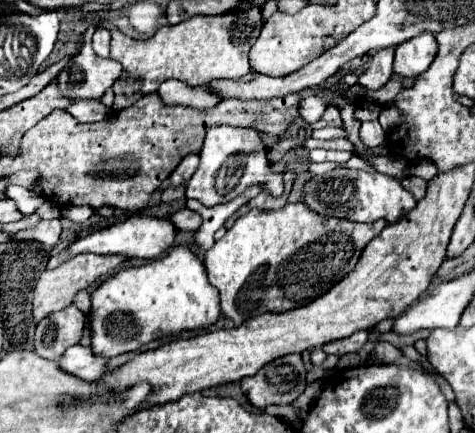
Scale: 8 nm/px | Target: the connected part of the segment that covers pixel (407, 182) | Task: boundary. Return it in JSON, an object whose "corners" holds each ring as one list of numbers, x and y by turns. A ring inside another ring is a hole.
{"corners":[[406,177,406,179,402,179,400,183,402,183,402,187,404,187,406,191,410,191,410,193,414,195,416,201,420,201,420,199,424,197,426,185,428,185,428,183,426,183,424,179,420,179,420,177]]}

